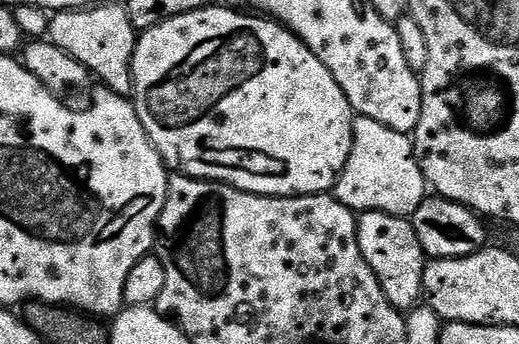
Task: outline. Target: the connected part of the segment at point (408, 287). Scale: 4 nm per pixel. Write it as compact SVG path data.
M363 213L357 218L357 234L359 235L359 251L363 251L363 259L367 259L371 271L375 271L390 303L402 311L414 308L422 300L425 291L423 275L425 274L427 258L415 235L412 220L396 217L390 213Z

